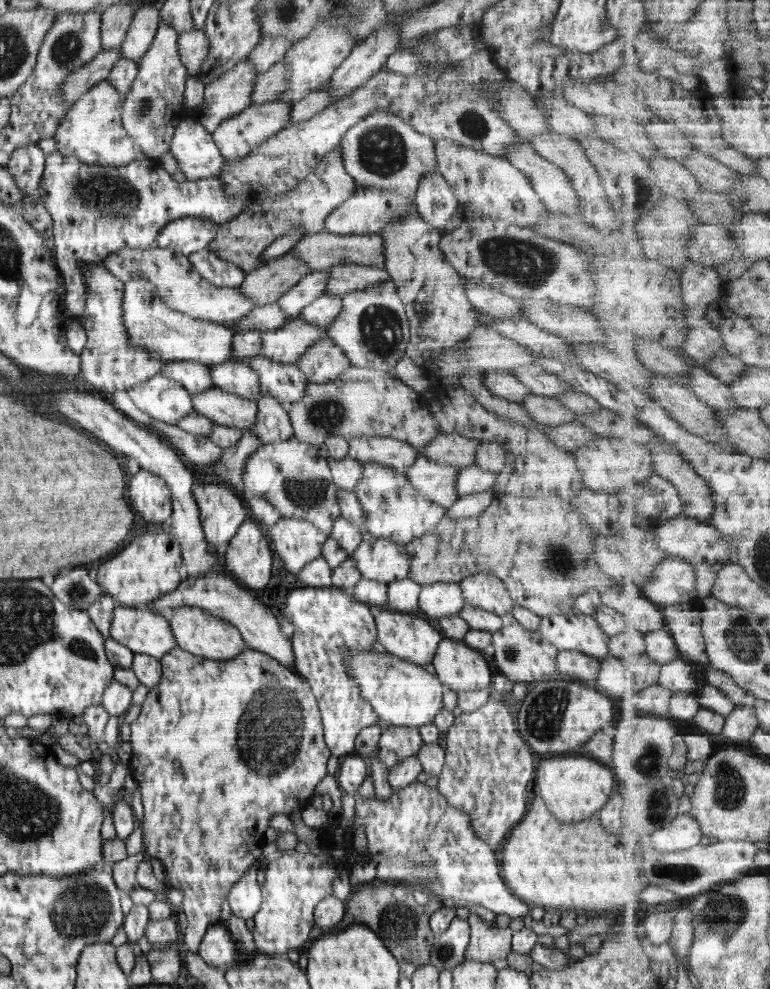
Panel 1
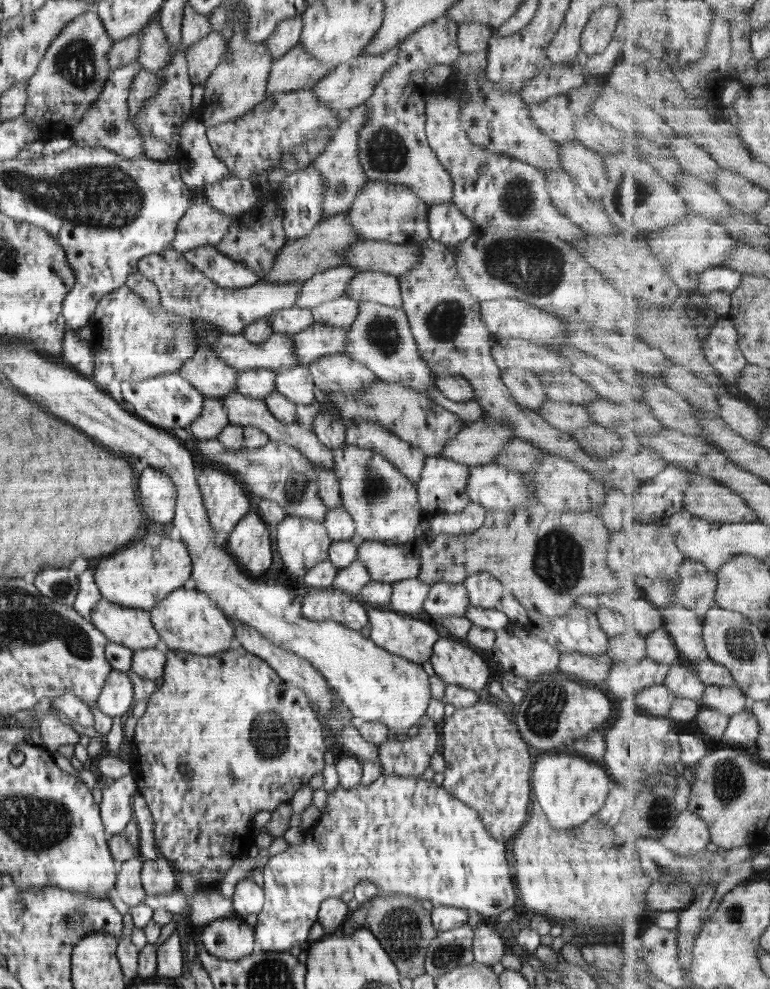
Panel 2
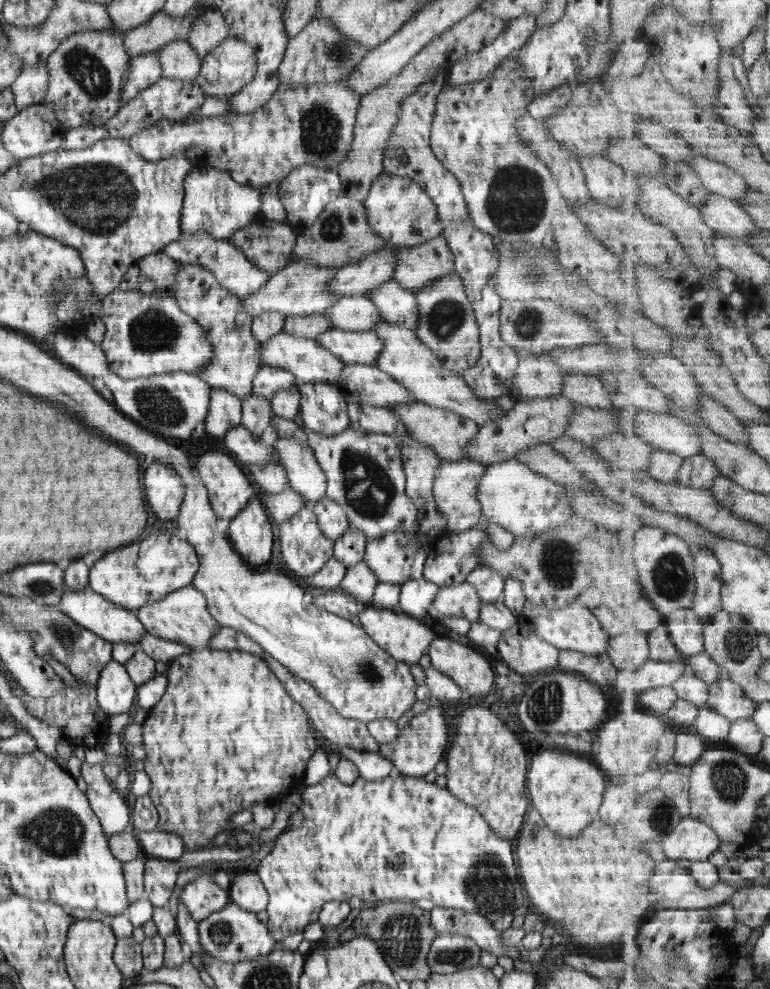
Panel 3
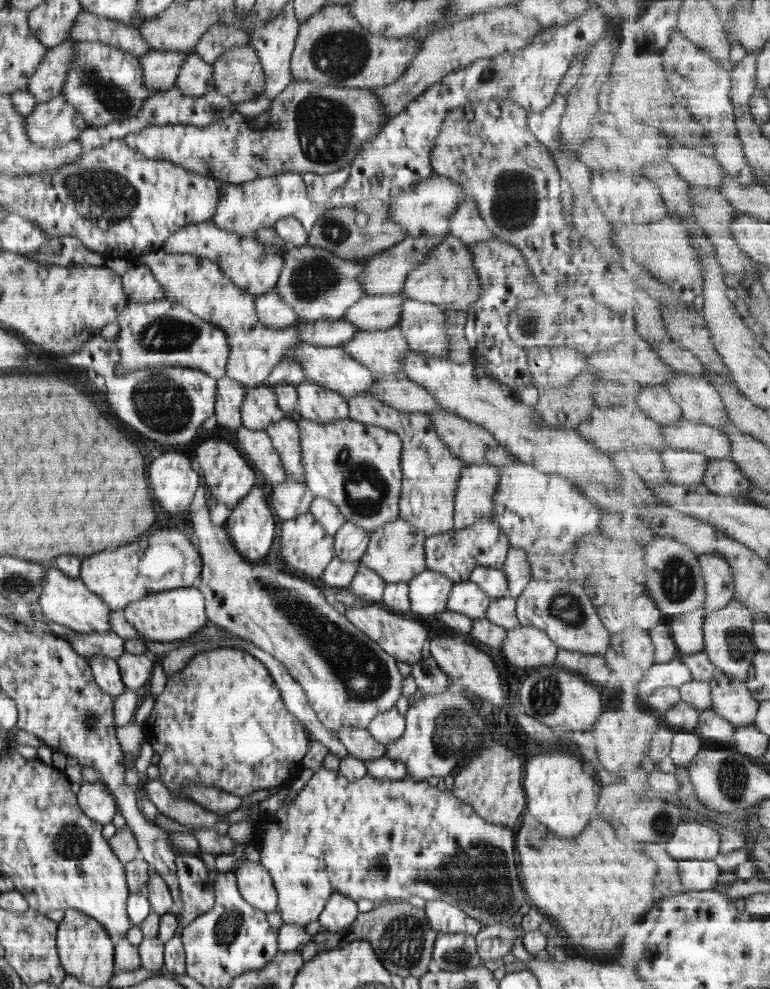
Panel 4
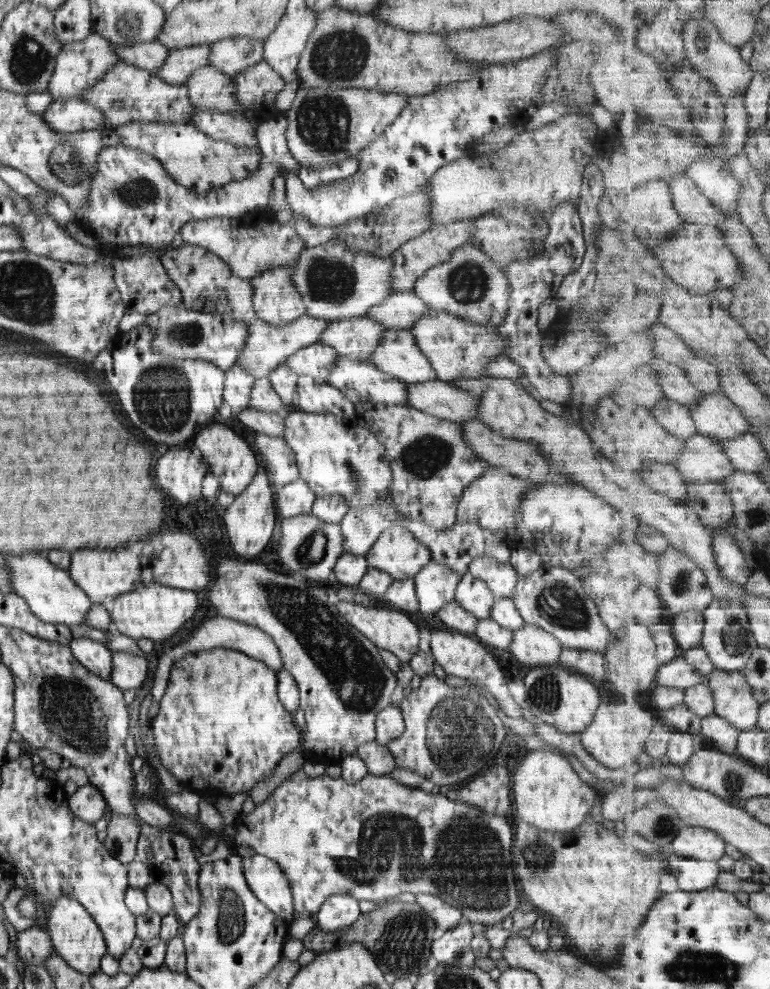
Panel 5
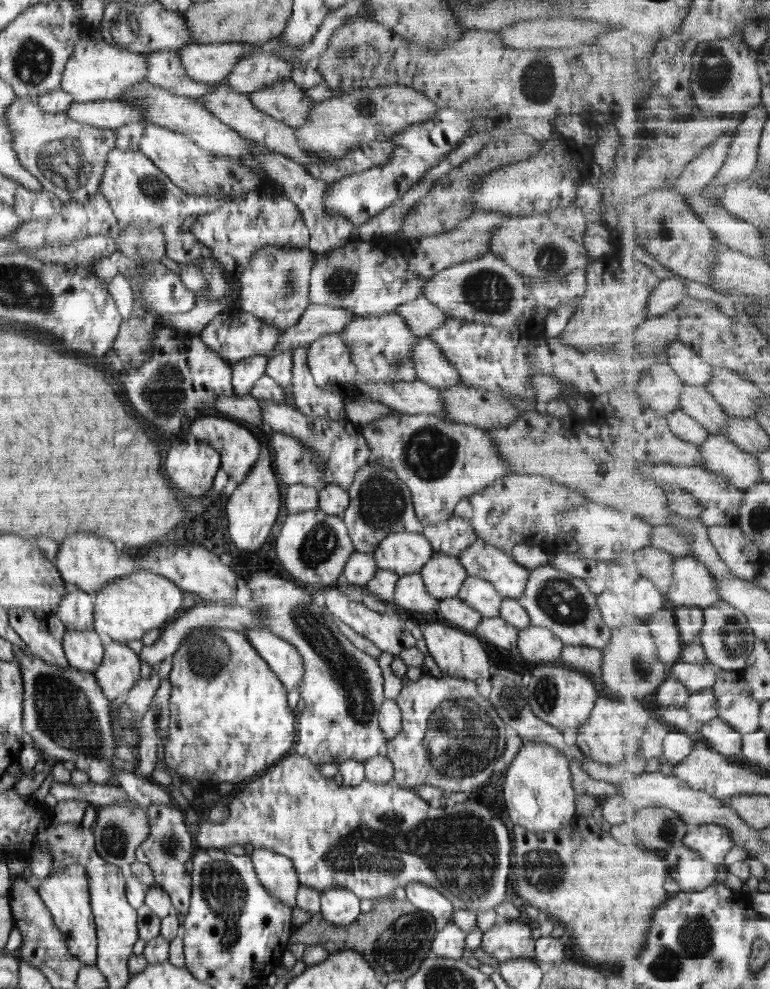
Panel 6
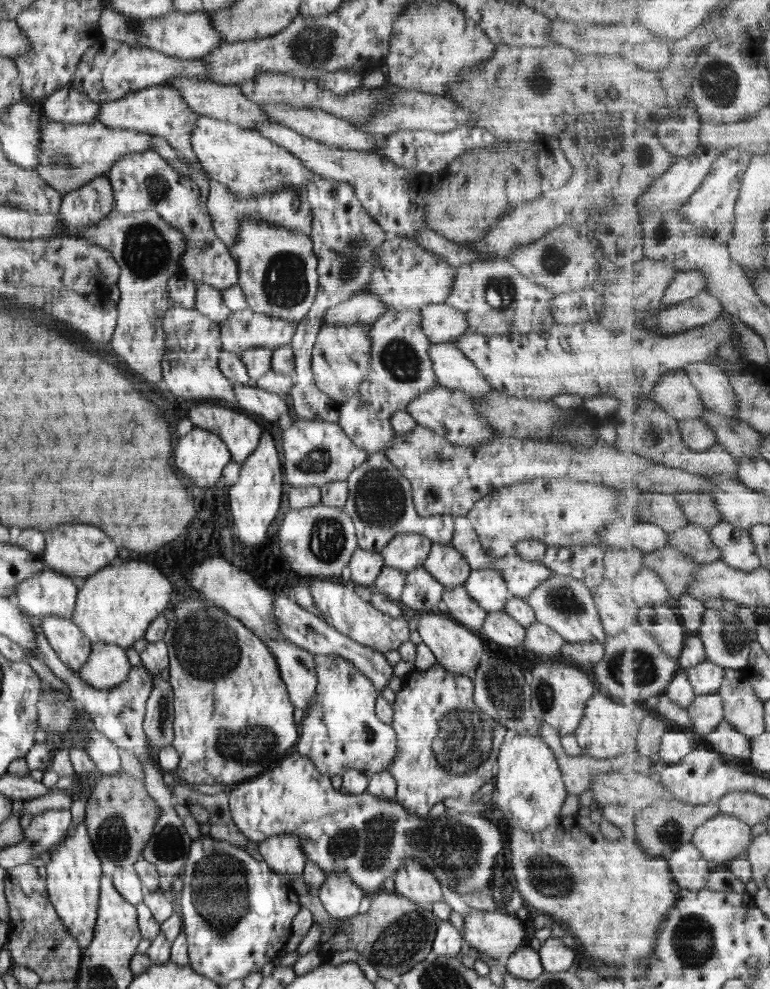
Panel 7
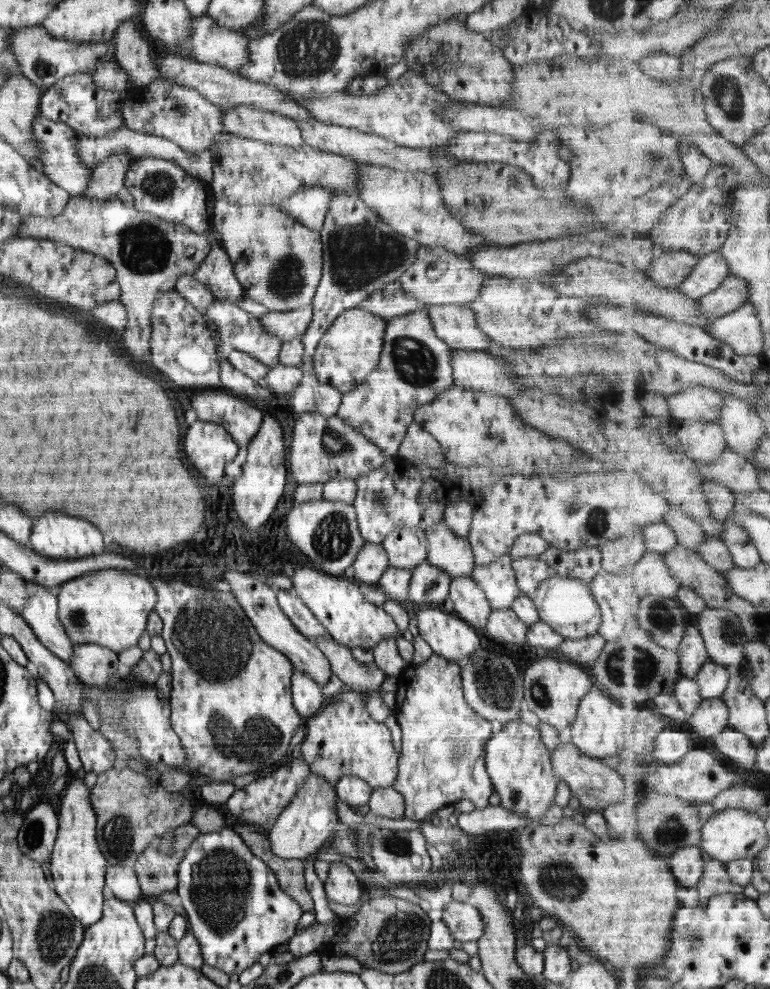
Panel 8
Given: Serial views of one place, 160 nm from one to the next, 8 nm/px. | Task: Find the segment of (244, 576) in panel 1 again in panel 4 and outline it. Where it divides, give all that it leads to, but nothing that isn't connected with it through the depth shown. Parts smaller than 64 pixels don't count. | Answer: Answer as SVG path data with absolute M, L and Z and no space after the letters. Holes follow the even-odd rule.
M260 486L252 487L234 506L226 526L234 549L242 557L254 562L268 554L276 536L276 520Z

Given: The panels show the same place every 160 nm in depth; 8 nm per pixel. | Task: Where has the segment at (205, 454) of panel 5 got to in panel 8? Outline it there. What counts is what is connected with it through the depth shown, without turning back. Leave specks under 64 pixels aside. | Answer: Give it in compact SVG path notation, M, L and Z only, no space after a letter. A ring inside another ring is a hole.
M220 389L201 391L194 400L198 421L222 425L237 442L239 448L247 446L258 432L263 413L248 399Z

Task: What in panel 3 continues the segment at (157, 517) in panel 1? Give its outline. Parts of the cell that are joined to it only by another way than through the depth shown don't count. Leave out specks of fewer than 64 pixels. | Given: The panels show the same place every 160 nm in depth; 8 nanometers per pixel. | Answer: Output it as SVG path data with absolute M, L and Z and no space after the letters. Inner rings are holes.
M152 462L144 472L144 490L148 496L146 502L158 518L170 520L179 516L185 498L185 484L172 465Z

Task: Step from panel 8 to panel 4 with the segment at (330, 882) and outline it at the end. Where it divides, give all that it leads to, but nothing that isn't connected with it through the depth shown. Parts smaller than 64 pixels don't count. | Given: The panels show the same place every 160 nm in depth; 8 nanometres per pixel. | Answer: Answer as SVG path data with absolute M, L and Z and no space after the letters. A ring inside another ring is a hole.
M334 893L319 914L319 922L324 932L328 934L343 932L350 928L358 913L355 900L343 894Z

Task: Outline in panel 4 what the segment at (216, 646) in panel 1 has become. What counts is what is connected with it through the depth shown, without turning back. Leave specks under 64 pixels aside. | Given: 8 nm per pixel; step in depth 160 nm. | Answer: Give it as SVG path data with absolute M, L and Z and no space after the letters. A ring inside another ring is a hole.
M187 587L173 590L164 590L148 594L136 602L125 606L126 620L141 634L152 642L174 642L188 640L208 620L205 614L205 597L197 587Z

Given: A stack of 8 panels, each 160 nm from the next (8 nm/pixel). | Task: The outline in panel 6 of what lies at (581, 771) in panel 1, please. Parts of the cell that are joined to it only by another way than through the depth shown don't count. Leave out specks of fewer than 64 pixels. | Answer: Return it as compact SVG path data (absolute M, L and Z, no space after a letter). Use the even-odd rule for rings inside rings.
M525 742L511 761L502 786L508 816L513 824L532 832L558 831L570 826L576 818L570 762L559 751L545 743Z

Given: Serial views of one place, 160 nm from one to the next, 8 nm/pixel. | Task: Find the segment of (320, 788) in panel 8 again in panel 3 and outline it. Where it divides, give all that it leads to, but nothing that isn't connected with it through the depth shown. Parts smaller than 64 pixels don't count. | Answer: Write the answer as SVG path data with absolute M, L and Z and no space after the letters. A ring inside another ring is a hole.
M243 871L229 888L229 898L240 908L250 912L262 912L269 903L269 894L258 873Z

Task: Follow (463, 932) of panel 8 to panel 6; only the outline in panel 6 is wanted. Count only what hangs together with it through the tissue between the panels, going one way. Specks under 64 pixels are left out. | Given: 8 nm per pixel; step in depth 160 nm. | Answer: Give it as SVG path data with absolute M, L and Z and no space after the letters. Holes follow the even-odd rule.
M525 919L497 920L490 929L483 932L481 947L499 963L515 958L529 958L544 966L544 969L549 969L553 964L545 964L535 958L532 927Z

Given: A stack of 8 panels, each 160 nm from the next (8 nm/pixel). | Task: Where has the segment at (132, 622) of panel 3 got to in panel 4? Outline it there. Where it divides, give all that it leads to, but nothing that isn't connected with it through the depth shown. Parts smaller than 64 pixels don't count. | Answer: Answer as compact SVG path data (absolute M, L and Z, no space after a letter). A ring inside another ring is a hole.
M44 563L43 566L47 566L45 569L46 576L44 576L46 580L42 584L44 590L42 590L38 602L42 606L42 614L48 620L67 626L80 633L112 633L109 623L109 612L112 610L104 603L102 598L87 590L80 578L68 578L68 576L65 576L53 563Z

